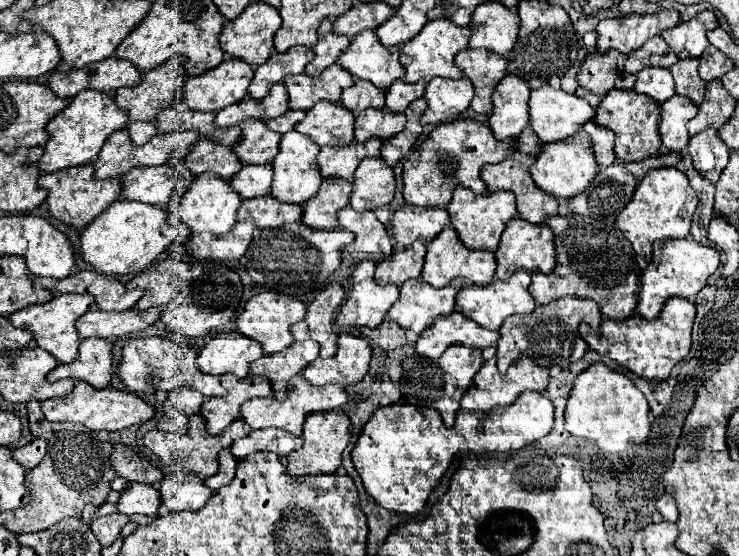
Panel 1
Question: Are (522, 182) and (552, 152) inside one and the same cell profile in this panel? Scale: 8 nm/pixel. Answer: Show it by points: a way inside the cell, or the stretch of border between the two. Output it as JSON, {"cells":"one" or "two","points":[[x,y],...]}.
{"cells":"two","points":[[536,156],[536,161],[529,168],[532,179],[542,191],[548,192],[548,195],[558,199]]}

